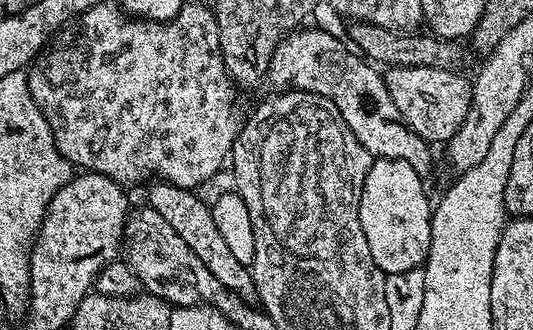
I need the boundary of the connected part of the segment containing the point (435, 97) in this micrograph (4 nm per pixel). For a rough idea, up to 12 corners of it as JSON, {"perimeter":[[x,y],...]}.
{"perimeter":[[389,68],[386,91],[421,139],[447,143],[472,101],[463,72]]}

